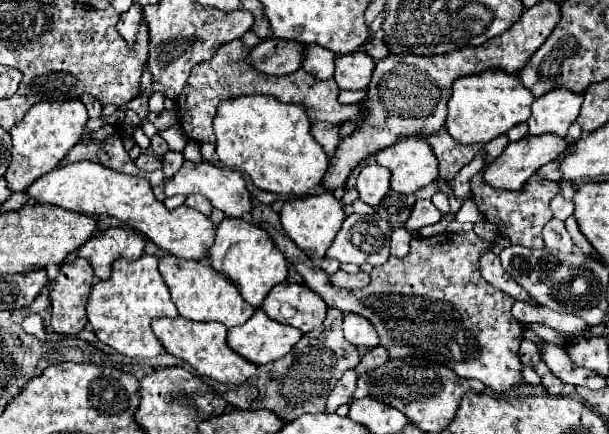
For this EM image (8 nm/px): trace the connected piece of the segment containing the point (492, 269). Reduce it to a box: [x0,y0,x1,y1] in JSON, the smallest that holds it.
[478,250,532,302]

